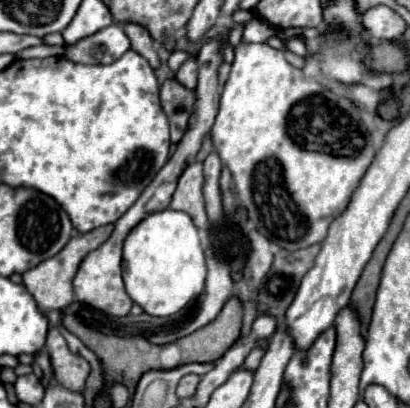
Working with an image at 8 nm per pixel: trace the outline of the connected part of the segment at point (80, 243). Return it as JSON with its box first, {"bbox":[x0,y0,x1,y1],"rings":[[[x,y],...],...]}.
{"bbox":[22,224,114,314],"rings":[[[106,224],[106,226],[100,226],[100,228],[92,230],[92,232],[86,232],[86,234],[82,234],[82,236],[72,238],[72,240],[62,248],[62,252],[58,252],[56,256],[44,260],[44,262],[38,264],[36,268],[32,268],[32,270],[28,270],[26,274],[22,274],[22,284],[24,284],[24,276],[26,276],[26,290],[28,290],[28,292],[32,294],[32,298],[36,300],[40,312],[46,314],[46,312],[50,312],[50,310],[62,310],[62,308],[66,308],[66,306],[74,300],[72,278],[74,278],[74,274],[76,274],[76,270],[78,270],[82,258],[84,258],[90,250],[94,250],[94,248],[98,248],[102,242],[106,242],[108,236],[112,234],[112,228],[114,228],[112,224]]]}

